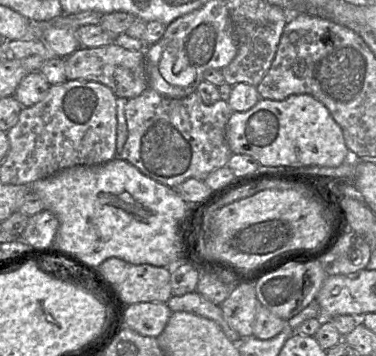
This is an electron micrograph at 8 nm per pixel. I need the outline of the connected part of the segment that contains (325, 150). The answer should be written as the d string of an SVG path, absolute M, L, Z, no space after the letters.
M309 94L280 101L261 98L245 112L234 111L226 125L226 139L233 154L249 155L261 166L336 167L348 154L341 127L328 108Z

